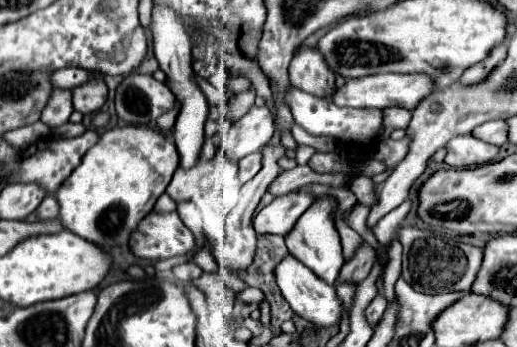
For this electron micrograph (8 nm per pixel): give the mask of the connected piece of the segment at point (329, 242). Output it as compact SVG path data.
M319 199L319 203L315 203L313 207L309 207L299 221L295 223L295 227L291 229L291 233L285 237L287 249L303 263L307 265L315 275L319 275L319 279L323 279L327 285L335 285L339 279L339 271L345 263L343 253L341 253L341 241L339 241L339 233L333 227L331 221L331 205L327 203L327 199Z

